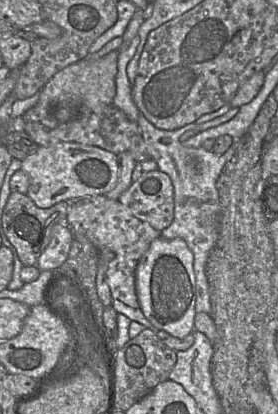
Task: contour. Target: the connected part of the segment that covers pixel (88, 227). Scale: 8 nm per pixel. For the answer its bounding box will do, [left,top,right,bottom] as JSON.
[66,194,161,333]

